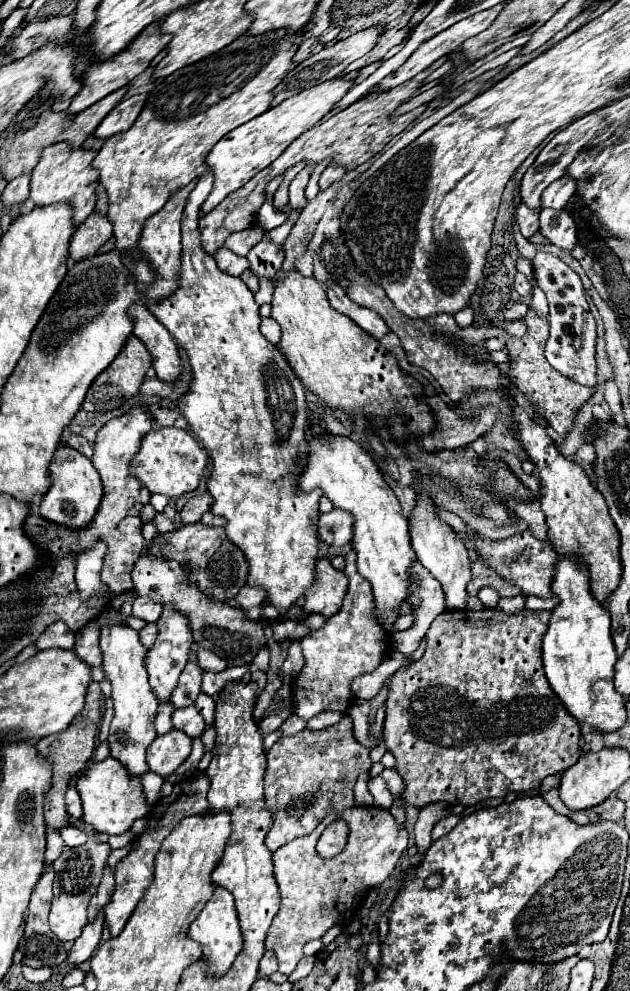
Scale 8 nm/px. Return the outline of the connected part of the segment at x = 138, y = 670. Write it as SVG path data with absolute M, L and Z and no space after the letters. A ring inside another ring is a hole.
M119 616L117 622L101 628L101 652L103 652L103 670L111 680L113 704L115 704L115 716L109 730L111 756L127 768L129 776L141 778L145 772L149 772L145 762L145 752L147 752L147 746L157 738L153 720L155 720L155 710L159 704L155 700L155 694L151 692L149 674L143 662L147 648L139 642L137 630L127 628L125 618Z

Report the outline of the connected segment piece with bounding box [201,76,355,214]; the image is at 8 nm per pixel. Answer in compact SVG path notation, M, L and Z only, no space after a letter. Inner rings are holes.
M337 76L337 80L327 80L321 82L317 86L311 86L291 98L287 98L285 102L281 102L275 108L269 108L267 112L263 112L261 116L249 120L247 124L231 130L227 136L223 136L211 150L211 154L207 156L207 164L213 170L215 176L215 184L213 190L209 194L209 198L205 200L201 212L209 212L213 210L227 194L235 192L237 188L241 188L245 182L249 182L255 174L259 174L263 168L267 168L293 140L297 140L301 134L305 134L307 130L311 130L319 120L323 120L333 106L355 86L355 78L345 78L345 76Z

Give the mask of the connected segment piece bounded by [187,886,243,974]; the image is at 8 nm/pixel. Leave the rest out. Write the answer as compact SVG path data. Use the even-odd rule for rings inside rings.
M221 886L213 888L213 896L205 902L199 916L191 922L187 936L203 946L203 958L219 960L219 962L209 962L209 970L213 974L223 974L223 972L229 970L229 966L233 964L235 956L239 954L243 942L241 942L237 912L235 912L235 906L233 906L233 896L227 892L227 888L221 888Z

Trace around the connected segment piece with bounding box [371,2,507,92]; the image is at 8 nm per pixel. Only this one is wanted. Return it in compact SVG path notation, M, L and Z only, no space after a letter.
M507 2L495 4L493 8L483 10L483 12L475 14L475 16L471 16L471 18L467 18L467 20L457 22L457 24L451 26L451 28L439 32L439 34L433 36L431 40L427 40L417 52L413 52L413 54L411 54L411 60L407 60L399 70L395 70L395 72L389 74L385 80L381 80L371 92L389 90L389 88L393 88L393 86L399 86L401 82L405 82L405 80L413 78L415 74L423 72L425 68L429 68L437 58L447 56L449 52L457 50L467 38L471 38L471 36L487 30L487 28L495 22L495 18L499 16L499 12L505 8L505 4L507 4Z

